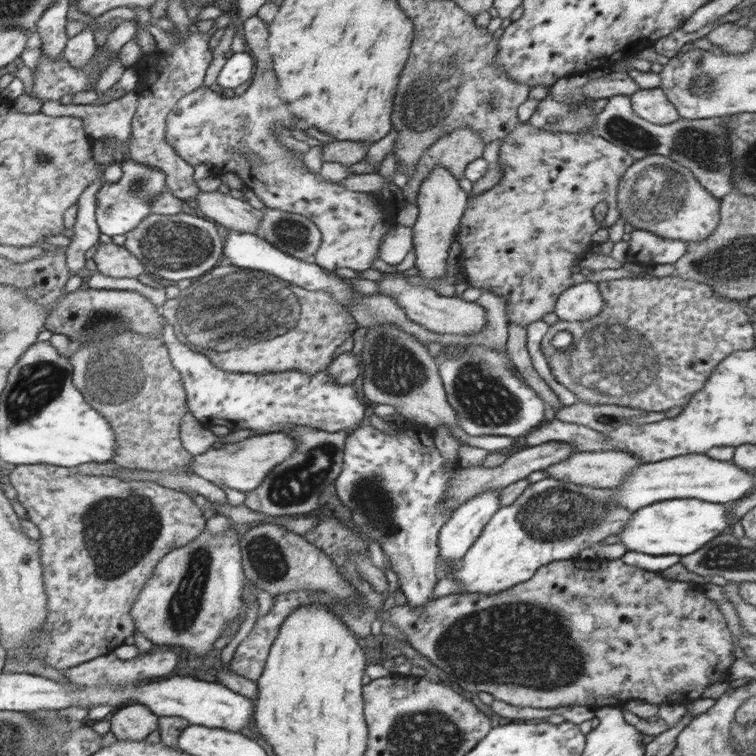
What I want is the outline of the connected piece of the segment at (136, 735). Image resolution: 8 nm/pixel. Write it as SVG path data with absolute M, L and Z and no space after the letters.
M141 704L127 705L109 720L118 740L146 740L160 728L160 715Z

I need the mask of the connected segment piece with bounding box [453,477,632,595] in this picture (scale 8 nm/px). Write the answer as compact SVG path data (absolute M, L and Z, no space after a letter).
M549 477L530 483L528 489L516 501L509 506L500 507L492 514L475 542L461 558L461 567L456 574L453 574L453 579L462 587L459 593L484 595L500 593L513 585L530 580L541 566L554 561L567 562L577 558L584 548L596 547L595 544L607 536L613 536L613 534L619 536L632 517L632 512L617 506L612 498L613 489L611 488L581 486L571 482L559 482Z

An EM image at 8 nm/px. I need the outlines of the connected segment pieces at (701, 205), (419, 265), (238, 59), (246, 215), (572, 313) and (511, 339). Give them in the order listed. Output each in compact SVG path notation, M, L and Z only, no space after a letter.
M659 155L646 156L628 166L619 184L617 206L631 227L686 244L707 240L720 224L719 199L701 187L691 171Z
M443 167L433 168L427 177L423 178L416 196L418 215L413 224L412 247L415 249L414 267L423 280L441 280L445 278L445 258L451 244L451 236L457 228L459 218L465 210L467 196L459 188L455 176Z
M238 52L231 55L217 79L217 84L223 89L241 87L247 80L253 80L256 75L256 60L251 52Z
M216 190L198 194L196 201L200 211L209 220L228 231L256 234L261 229L263 210L253 208L245 198L233 198Z
M580 278L560 294L552 311L559 320L573 322L595 317L603 308L599 287Z
M509 322L506 328L506 354L514 364L516 371L521 374L522 378L525 378L525 382L529 382L529 386L537 392L539 399L548 402L550 408L561 409L564 405L532 367L525 346L525 326L517 326Z

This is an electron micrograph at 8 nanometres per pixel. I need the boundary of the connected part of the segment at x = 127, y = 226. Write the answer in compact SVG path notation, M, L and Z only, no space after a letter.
M128 160L121 163L122 177L113 183L104 183L97 193L97 222L100 232L109 237L127 235L140 226L152 212L152 200L167 190L166 174L162 169Z

